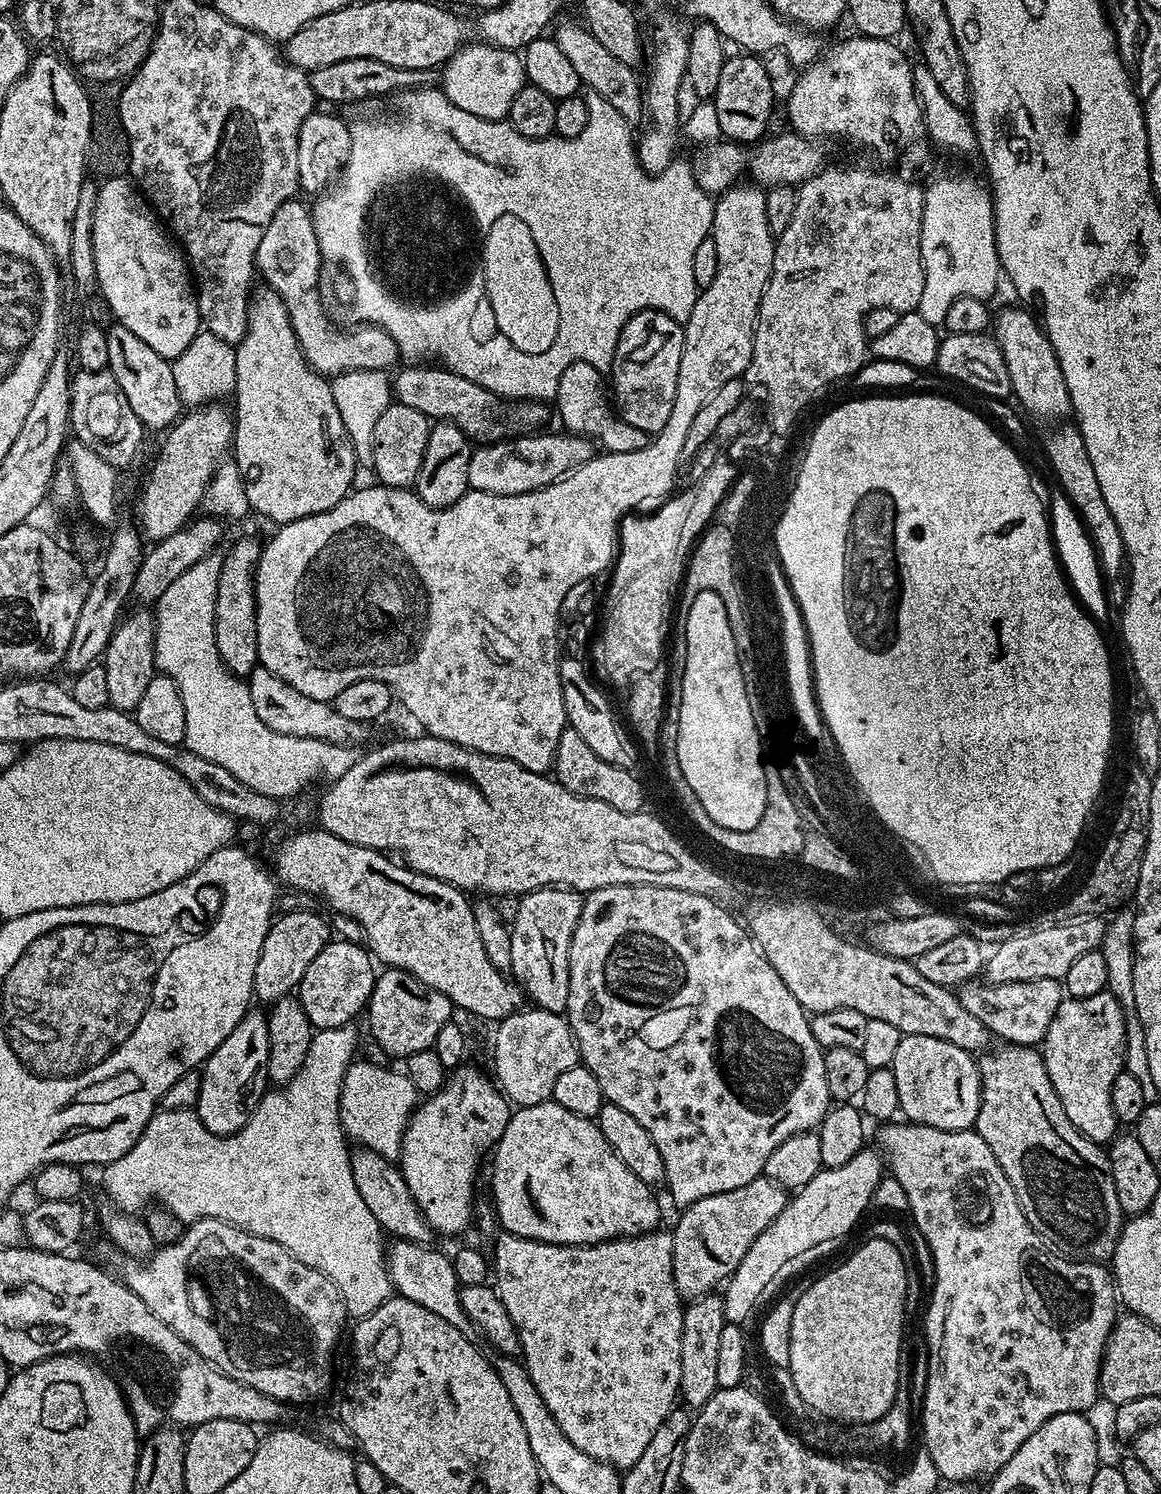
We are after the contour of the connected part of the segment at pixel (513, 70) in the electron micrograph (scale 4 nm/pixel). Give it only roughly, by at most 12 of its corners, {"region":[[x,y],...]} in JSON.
{"region":[[469,42],[443,65],[442,91],[503,120],[526,86],[513,49]]}

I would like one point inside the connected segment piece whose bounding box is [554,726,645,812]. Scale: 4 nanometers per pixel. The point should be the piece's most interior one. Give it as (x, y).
(577, 768)

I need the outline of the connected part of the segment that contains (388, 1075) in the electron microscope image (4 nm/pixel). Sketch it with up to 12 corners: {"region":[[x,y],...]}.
{"region":[[313,1031],[232,1136],[157,1111],[121,1212],[270,1238],[349,1317],[393,1295],[350,1147],[399,1161],[418,1093]]}

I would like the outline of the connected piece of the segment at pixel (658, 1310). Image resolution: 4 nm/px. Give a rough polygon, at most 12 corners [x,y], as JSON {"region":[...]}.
{"region":[[671,1231],[490,1272],[562,1434],[617,1470],[680,1394]]}

